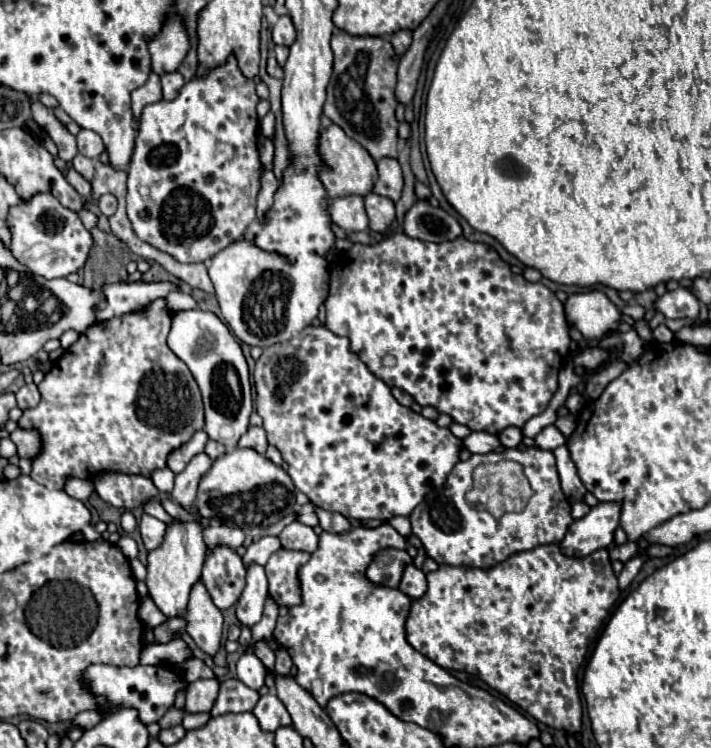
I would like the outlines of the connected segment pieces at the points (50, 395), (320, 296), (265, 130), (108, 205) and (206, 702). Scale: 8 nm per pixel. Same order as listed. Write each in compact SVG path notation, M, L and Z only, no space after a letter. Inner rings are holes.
M157 298L153 300L149 306L143 306L139 310L133 310L125 316L107 320L107 322L97 322L95 326L89 326L89 330L81 332L77 344L73 344L69 350L65 350L59 360L53 362L53 368L45 374L43 382L39 384L39 392L41 392L41 402L35 408L29 408L23 412L19 426L21 428L37 428L41 438L43 438L43 446L39 456L33 460L33 470L31 470L31 478L37 480L39 484L43 484L49 490L61 490L65 484L67 476L77 476L77 478L91 478L91 474L97 472L107 472L107 470L115 470L115 472L125 472L125 474L141 474L141 476L149 476L153 470L157 468L165 468L165 460L167 454L173 452L175 448L179 448L181 444L189 442L191 436L203 428L203 402L201 402L201 392L197 388L197 382L193 380L189 368L169 350L167 346L167 334L169 334L169 326L173 320L173 312L167 308L167 300L165 298Z
M241 238L211 258L209 278L215 286L221 314L233 334L249 346L269 348L289 340L317 316L329 290L329 264L317 254L289 262L281 254L261 250L253 238Z
M269 112L269 114L261 120L261 134L263 134L265 138L269 138L269 140L275 138L275 116L273 116L273 112Z
M103 194L99 198L99 208L105 216L111 216L117 210L117 198L113 198L113 194Z
M217 678L195 680L187 686L185 710L187 712L209 712L217 694L219 694L219 680Z

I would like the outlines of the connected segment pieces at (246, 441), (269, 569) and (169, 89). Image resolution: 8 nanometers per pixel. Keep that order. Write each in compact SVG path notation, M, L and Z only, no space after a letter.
M249 426L249 430L239 438L239 448L253 448L259 454L265 454L267 450L267 438L265 438L265 430L257 428L257 426Z
M277 550L265 564L269 594L277 604L295 606L301 602L301 588L297 580L297 568L309 560L307 552L295 550Z
M169 72L161 76L161 86L163 86L163 98L173 100L177 96L177 90L183 86L183 76L179 72Z

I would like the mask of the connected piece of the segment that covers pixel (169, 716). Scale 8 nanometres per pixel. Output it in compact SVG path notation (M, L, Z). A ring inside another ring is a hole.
M173 706L173 710L167 710L167 712L165 712L165 716L159 720L161 728L179 726L179 724L181 724L181 720L183 720L183 714L185 714L185 710L179 710L179 708L175 708L175 706Z

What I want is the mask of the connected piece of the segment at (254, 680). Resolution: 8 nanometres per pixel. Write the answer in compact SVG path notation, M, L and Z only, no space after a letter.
M243 654L237 662L237 676L245 686L259 690L265 684L267 668L255 654Z

